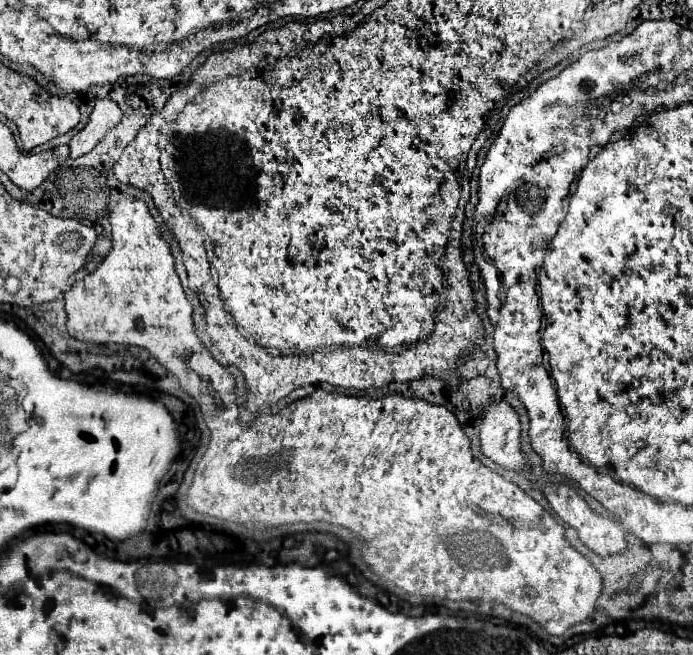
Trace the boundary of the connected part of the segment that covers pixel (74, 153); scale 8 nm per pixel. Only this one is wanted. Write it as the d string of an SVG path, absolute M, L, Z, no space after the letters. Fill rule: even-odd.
M98 99L94 111L90 113L88 125L78 131L70 141L70 157L76 159L92 151L110 129L114 129L122 121L122 111L112 99Z

